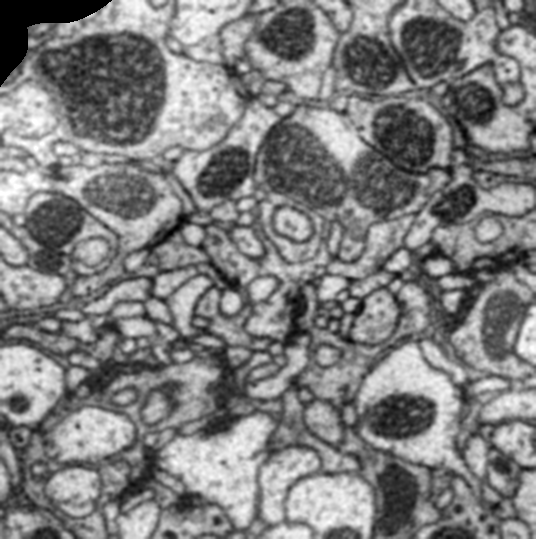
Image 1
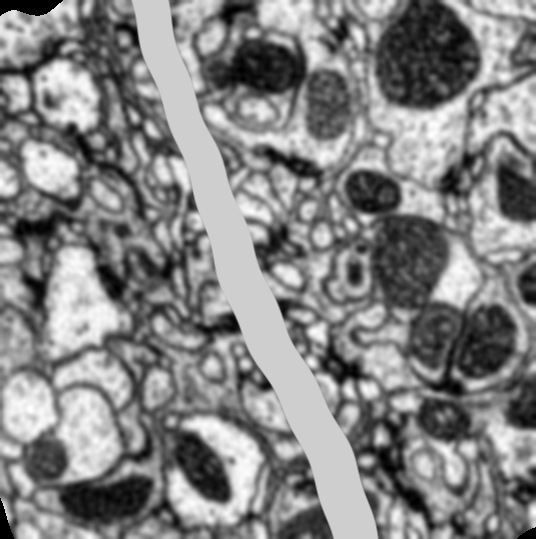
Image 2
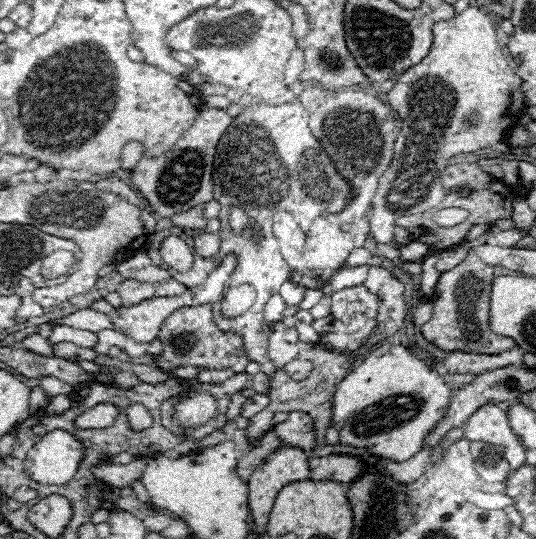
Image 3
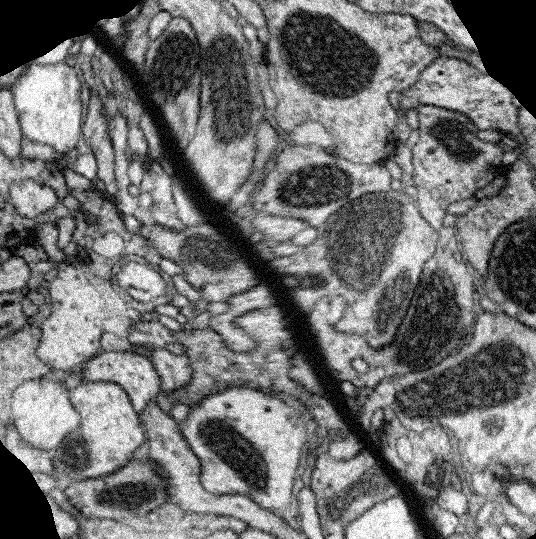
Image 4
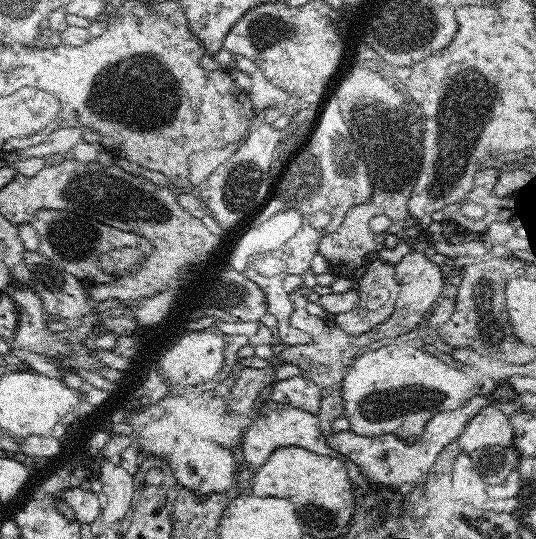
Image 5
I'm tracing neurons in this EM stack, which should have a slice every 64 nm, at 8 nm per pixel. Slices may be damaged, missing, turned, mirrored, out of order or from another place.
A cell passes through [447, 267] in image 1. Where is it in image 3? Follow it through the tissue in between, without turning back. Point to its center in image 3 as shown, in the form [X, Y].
[414, 252]

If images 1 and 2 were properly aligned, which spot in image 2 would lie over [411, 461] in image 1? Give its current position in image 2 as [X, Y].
[165, 495]

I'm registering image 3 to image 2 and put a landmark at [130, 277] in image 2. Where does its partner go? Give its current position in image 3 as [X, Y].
[192, 427]

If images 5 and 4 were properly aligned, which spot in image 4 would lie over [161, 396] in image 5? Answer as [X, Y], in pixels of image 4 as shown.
[100, 274]

